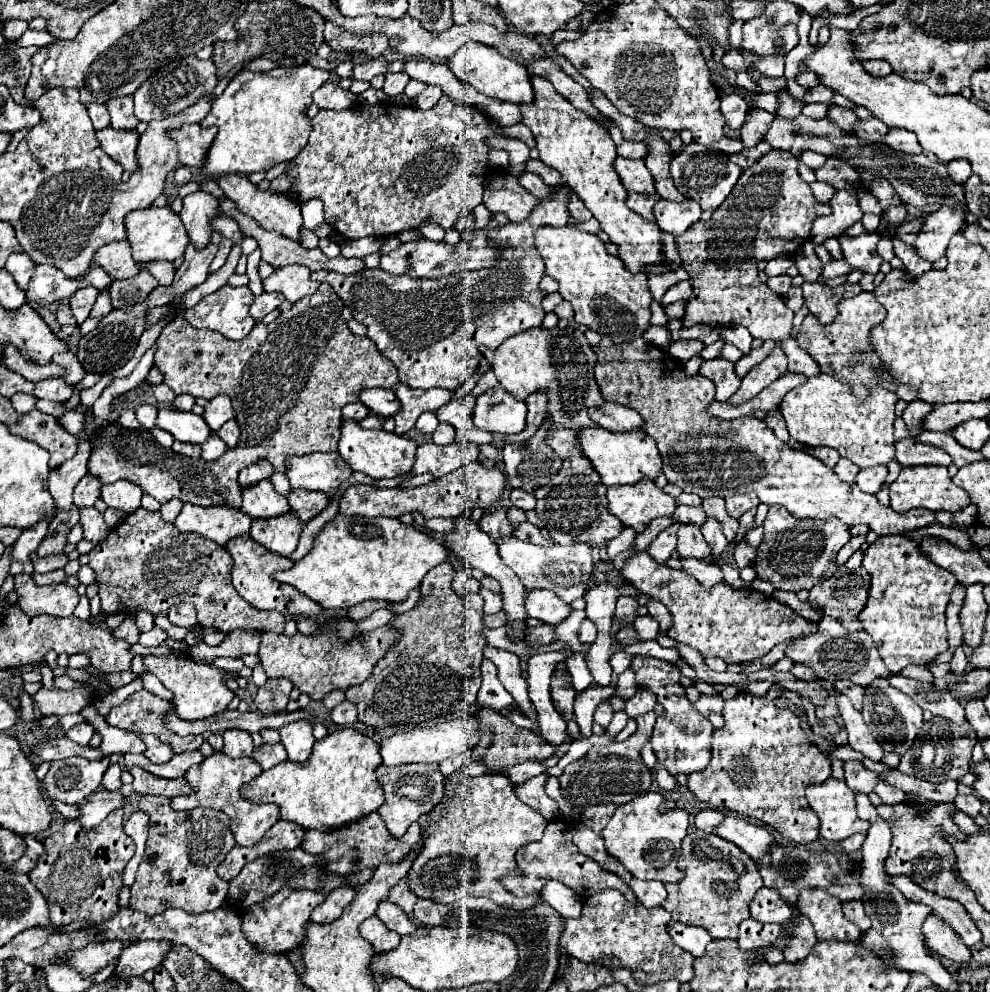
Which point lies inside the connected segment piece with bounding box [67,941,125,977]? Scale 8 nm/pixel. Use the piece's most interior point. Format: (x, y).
(90, 959)

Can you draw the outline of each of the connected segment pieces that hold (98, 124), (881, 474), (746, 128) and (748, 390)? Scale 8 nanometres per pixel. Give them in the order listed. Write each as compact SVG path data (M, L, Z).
M91 103L91 105L87 105L87 111L89 111L89 117L91 117L91 123L93 123L95 131L101 131L101 129L109 127L109 113L107 113L105 105Z
M877 465L877 467L867 467L861 469L855 483L861 487L861 491L865 493L877 493L883 485L885 485L885 477L887 477L887 467L885 465Z
M749 109L745 115L745 123L741 125L741 141L745 147L753 147L755 143L759 143L767 131L767 127L771 125L771 121L775 119L773 113L767 113L763 109Z
M775 347L763 363L755 365L741 379L741 387L735 391L735 395L731 395L731 399L727 399L727 403L729 405L741 405L741 403L753 399L759 391L769 387L773 381L777 381L785 373L787 373L787 357L783 355L781 347Z

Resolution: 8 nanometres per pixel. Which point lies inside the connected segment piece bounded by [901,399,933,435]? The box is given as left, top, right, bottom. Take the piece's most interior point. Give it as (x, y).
(916, 410)

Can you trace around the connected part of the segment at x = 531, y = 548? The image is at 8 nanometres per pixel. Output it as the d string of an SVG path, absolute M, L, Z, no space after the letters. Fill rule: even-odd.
M513 535L499 539L497 543L501 559L527 589L551 589L555 591L567 605L571 605L577 597L581 597L591 579L591 545L587 543L571 543L571 545L535 545L521 541Z

